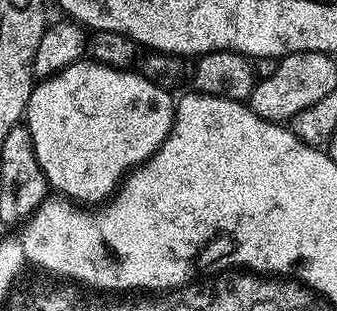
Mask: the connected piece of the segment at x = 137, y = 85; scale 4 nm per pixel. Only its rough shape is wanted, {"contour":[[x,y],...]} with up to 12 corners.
{"contour":[[74,63],[25,126],[48,188],[106,204],[166,141],[168,88]]}

